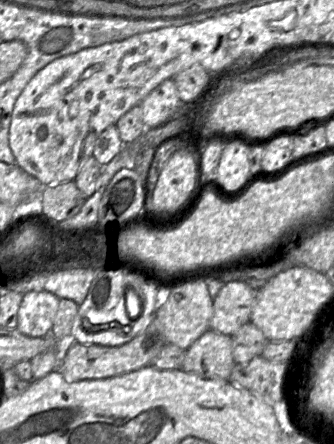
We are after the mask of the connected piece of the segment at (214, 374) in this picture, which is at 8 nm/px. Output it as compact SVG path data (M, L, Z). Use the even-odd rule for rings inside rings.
M209 329L186 350L182 369L206 379L230 381L235 364L232 337Z

